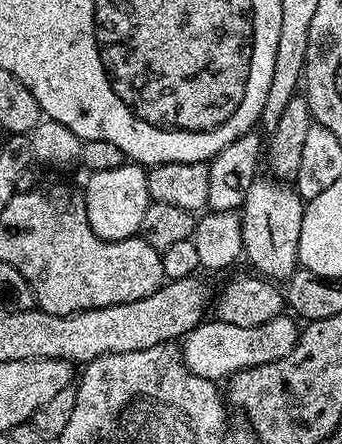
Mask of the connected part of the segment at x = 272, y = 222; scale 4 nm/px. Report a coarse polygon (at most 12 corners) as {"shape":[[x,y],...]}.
{"shape":[[257,177],[241,218],[244,255],[261,276],[291,278],[306,203]]}

